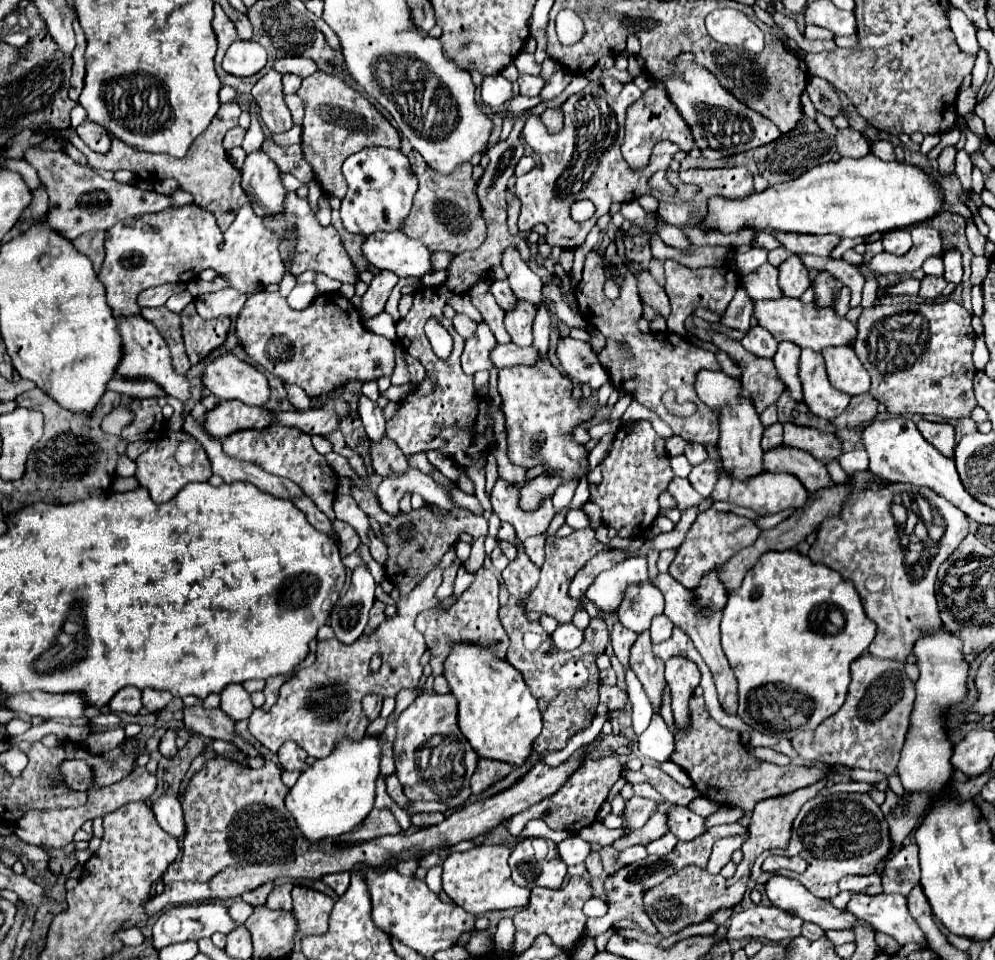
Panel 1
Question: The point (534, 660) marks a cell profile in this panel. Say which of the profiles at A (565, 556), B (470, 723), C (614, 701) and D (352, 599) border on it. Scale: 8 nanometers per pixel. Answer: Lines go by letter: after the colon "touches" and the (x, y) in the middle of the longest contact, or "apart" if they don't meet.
A: touches (529, 593)
B: touches (531, 694)
C: touches (598, 692)
D: apart

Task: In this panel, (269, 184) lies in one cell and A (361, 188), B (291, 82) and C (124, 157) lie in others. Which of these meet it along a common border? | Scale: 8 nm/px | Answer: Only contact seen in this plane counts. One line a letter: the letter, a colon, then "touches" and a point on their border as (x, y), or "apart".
A: apart
B: apart
C: touches (243, 189)

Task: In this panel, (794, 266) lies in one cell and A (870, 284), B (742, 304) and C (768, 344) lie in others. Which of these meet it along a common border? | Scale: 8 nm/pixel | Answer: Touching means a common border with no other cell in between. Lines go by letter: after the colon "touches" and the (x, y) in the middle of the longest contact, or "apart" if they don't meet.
A: apart
B: apart
C: apart

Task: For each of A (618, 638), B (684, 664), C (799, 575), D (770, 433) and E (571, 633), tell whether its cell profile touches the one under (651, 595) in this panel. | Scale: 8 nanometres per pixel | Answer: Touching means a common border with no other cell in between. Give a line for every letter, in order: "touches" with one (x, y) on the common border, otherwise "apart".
A: touches (627, 628)
B: apart
C: apart
D: apart
E: apart

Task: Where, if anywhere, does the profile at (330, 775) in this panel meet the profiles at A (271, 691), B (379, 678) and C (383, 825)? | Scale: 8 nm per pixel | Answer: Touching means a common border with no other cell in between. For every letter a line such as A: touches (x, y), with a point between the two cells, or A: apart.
A: apart
B: touches (338, 742)
C: touches (356, 826)

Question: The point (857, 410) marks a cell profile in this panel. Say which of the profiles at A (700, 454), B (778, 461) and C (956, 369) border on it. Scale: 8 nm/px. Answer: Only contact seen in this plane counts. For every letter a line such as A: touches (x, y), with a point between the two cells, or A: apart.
A: apart
B: apart
C: touches (875, 397)

